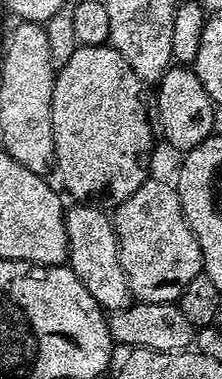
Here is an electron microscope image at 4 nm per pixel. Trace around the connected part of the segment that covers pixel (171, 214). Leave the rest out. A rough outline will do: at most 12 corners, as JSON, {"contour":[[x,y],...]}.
{"contour":[[175,185],[115,207],[133,299],[179,303],[202,248]]}

